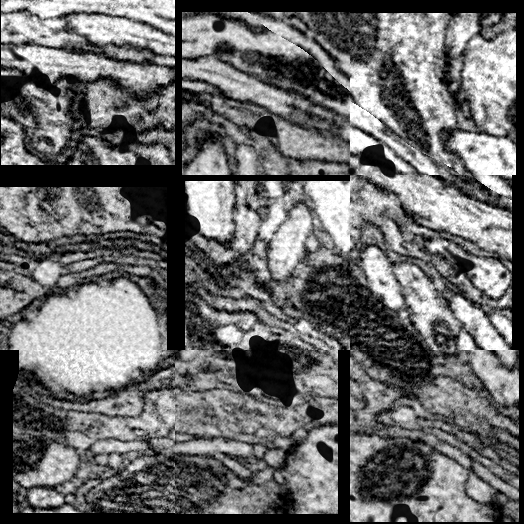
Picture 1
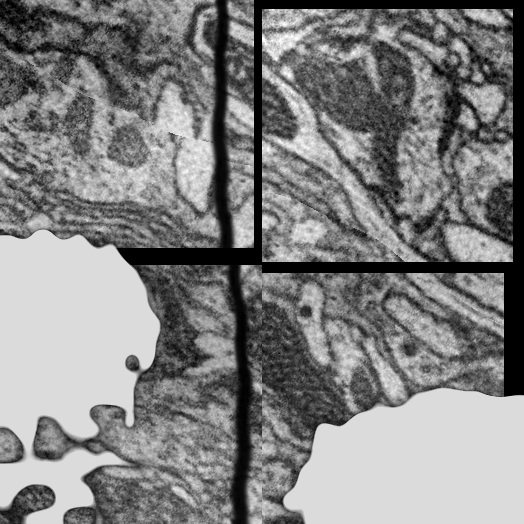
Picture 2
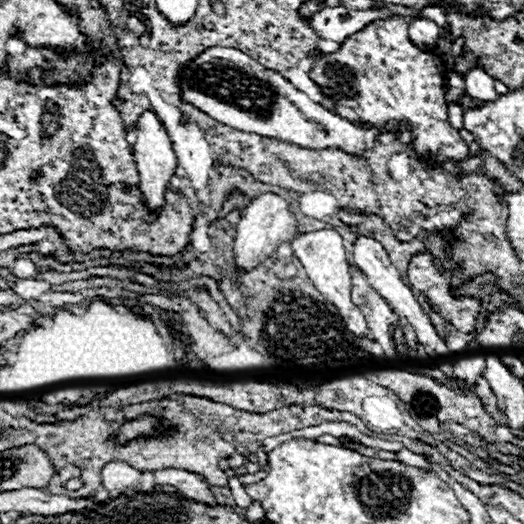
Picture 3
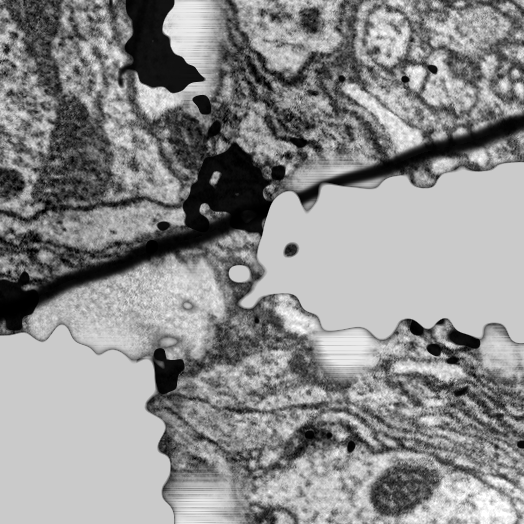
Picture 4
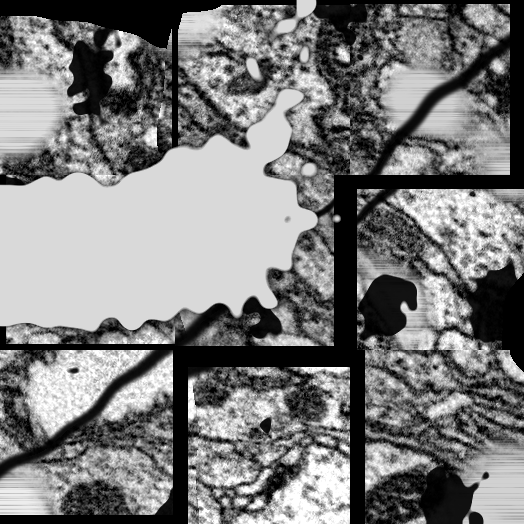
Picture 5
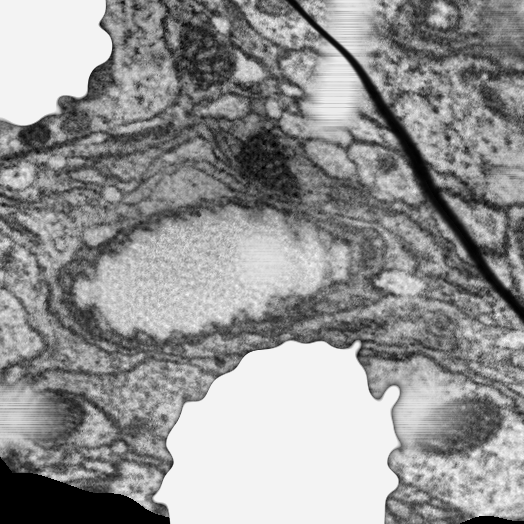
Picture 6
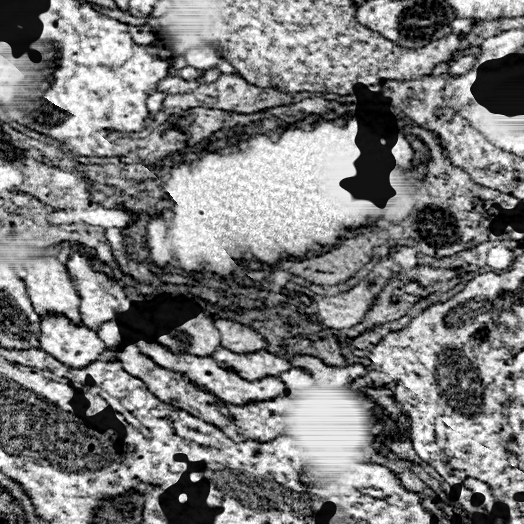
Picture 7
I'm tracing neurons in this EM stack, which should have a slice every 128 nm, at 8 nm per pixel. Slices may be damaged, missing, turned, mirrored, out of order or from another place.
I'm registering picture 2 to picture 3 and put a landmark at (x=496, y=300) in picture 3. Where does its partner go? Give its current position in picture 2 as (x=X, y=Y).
(x=466, y=348)

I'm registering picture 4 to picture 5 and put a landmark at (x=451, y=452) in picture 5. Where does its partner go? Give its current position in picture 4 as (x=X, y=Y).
(x=471, y=435)

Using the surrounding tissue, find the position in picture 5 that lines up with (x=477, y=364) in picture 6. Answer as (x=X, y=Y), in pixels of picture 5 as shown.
(x=435, y=425)

